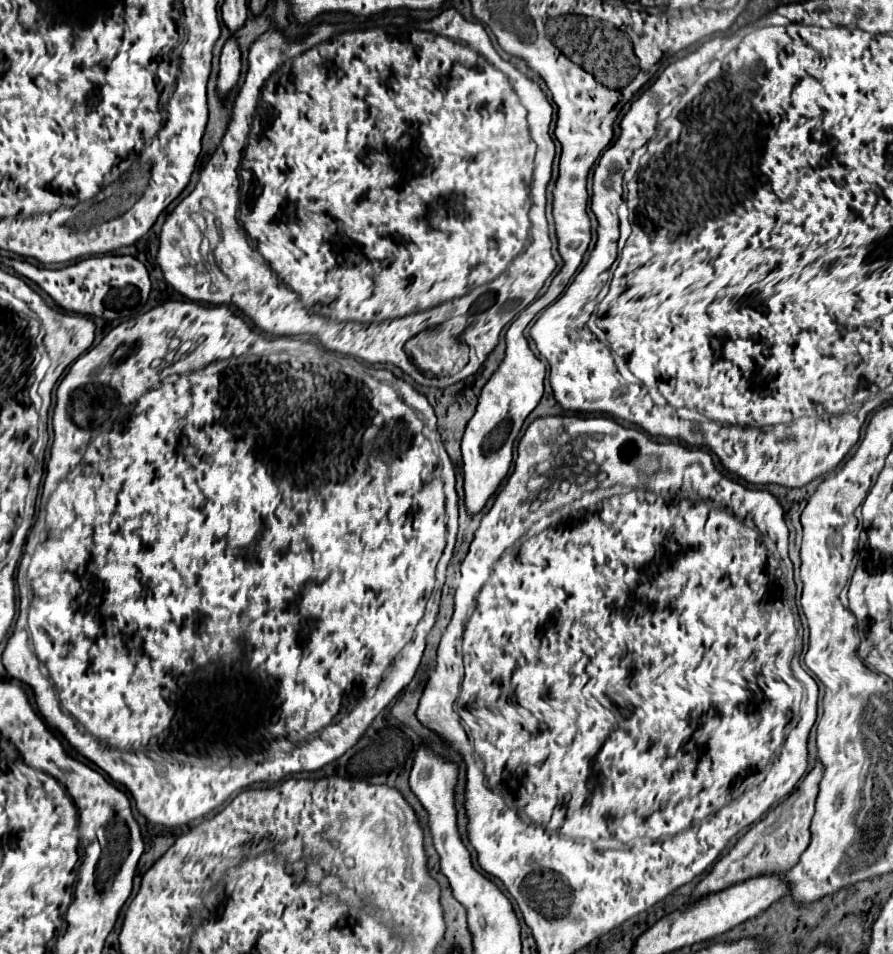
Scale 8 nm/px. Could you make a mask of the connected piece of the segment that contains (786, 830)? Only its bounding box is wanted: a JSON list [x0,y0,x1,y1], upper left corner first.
[690,764,822,900]

